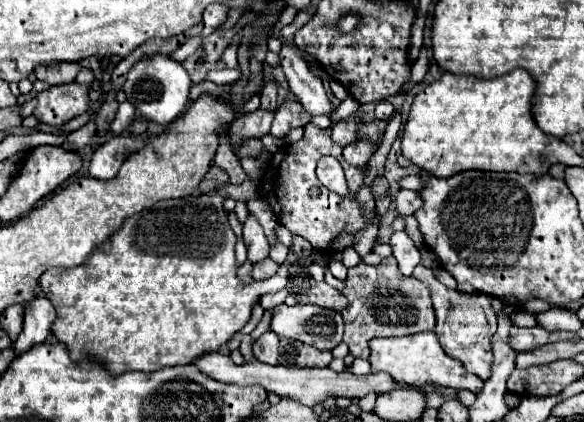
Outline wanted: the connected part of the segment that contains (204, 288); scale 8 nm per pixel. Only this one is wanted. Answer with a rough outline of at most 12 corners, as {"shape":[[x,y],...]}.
{"shape":[[234,185],[158,201],[40,277],[112,375],[194,363],[286,287],[236,277]]}

